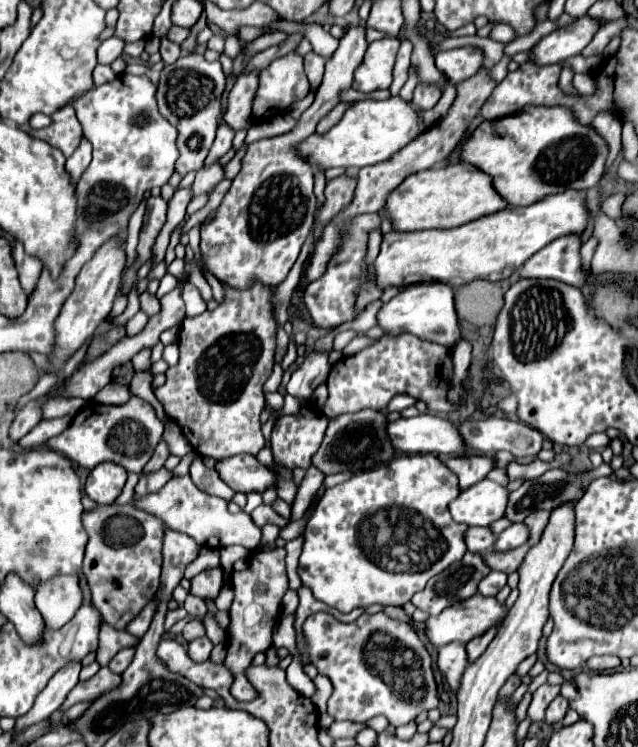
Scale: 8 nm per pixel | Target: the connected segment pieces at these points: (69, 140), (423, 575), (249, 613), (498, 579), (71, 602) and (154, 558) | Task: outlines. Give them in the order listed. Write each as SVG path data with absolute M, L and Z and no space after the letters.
M64 106L56 110L52 116L52 124L42 128L42 130L30 130L28 134L40 140L46 140L50 146L58 148L64 156L70 156L76 150L76 144L80 142L82 128L80 122L76 120L76 114L72 112L70 106Z
M400 454L392 462L360 472L350 480L332 486L318 500L312 518L304 530L304 548L300 556L302 584L324 604L348 614L354 608L372 604L404 606L438 572L466 554L466 524L454 522L448 504L460 494L456 474L434 454Z
M274 548L270 552L256 550L250 558L250 566L242 572L232 574L234 586L234 602L230 606L230 628L228 628L228 654L224 664L234 674L232 696L240 702L250 702L256 698L254 686L244 676L244 668L252 664L256 652L266 652L272 646L272 630L276 626L276 618L280 616L280 602L284 592L288 590L288 576L286 576L286 550Z
M494 570L494 572L490 572L490 574L480 582L478 592L484 594L484 596L496 596L498 590L504 588L506 578L508 578L508 574L504 574L504 572L496 572L496 570Z
M58 576L38 586L34 596L44 624L52 630L62 628L82 604L82 590L76 576Z
M132 504L98 506L92 512L84 512L82 520L90 536L82 572L92 594L92 604L108 624L116 630L124 630L160 588L164 522L148 512L132 508Z

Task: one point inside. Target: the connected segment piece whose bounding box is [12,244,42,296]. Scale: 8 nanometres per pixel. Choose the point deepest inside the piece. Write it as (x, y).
(29, 268)

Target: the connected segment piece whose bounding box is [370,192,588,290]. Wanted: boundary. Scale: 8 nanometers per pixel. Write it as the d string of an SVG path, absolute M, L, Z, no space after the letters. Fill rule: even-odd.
M560 192L546 196L530 206L524 208L504 208L500 212L488 214L484 218L472 220L468 224L462 224L460 228L448 228L448 230L424 230L424 232L410 232L410 234L400 234L390 230L388 234L382 234L382 244L380 244L380 254L372 262L370 270L376 276L376 286L378 288L388 288L388 286L412 286L412 284L422 284L422 282L442 282L446 286L464 286L472 280L504 280L512 276L530 256L534 256L540 248L550 244L552 240L568 234L580 234L584 232L588 222L588 210L584 196L580 192Z

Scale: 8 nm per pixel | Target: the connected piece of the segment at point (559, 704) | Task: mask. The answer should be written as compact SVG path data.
M556 696L556 698L552 700L552 704L548 706L548 710L546 710L546 722L548 722L548 724L560 722L560 720L564 718L566 710L568 710L568 700L566 700L564 696Z

